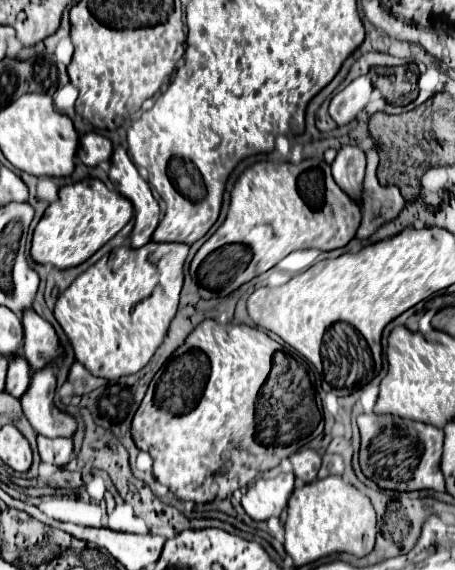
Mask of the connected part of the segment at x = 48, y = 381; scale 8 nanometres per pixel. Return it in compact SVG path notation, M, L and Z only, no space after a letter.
M47 364L39 370L31 370L29 388L19 398L23 414L27 416L29 424L37 434L49 438L57 438L57 436L71 438L77 428L77 422L69 414L55 408L53 394L55 394L53 364Z

